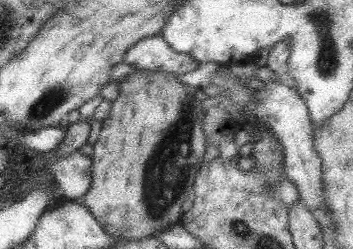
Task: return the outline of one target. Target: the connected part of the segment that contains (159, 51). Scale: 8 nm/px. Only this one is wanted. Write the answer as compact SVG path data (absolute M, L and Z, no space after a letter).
M145 37L125 52L123 62L133 69L167 72L168 74L185 74L199 66L199 62L188 55L177 53L161 37Z

